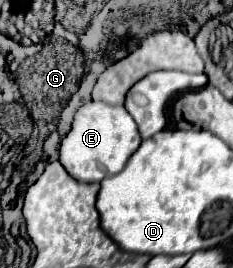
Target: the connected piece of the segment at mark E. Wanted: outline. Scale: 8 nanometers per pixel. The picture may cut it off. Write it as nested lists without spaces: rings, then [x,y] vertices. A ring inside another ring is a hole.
[[[87,102],[75,112],[71,130],[61,140],[59,162],[79,182],[101,182],[105,176],[121,172],[139,144],[141,136],[137,124],[125,106]]]

